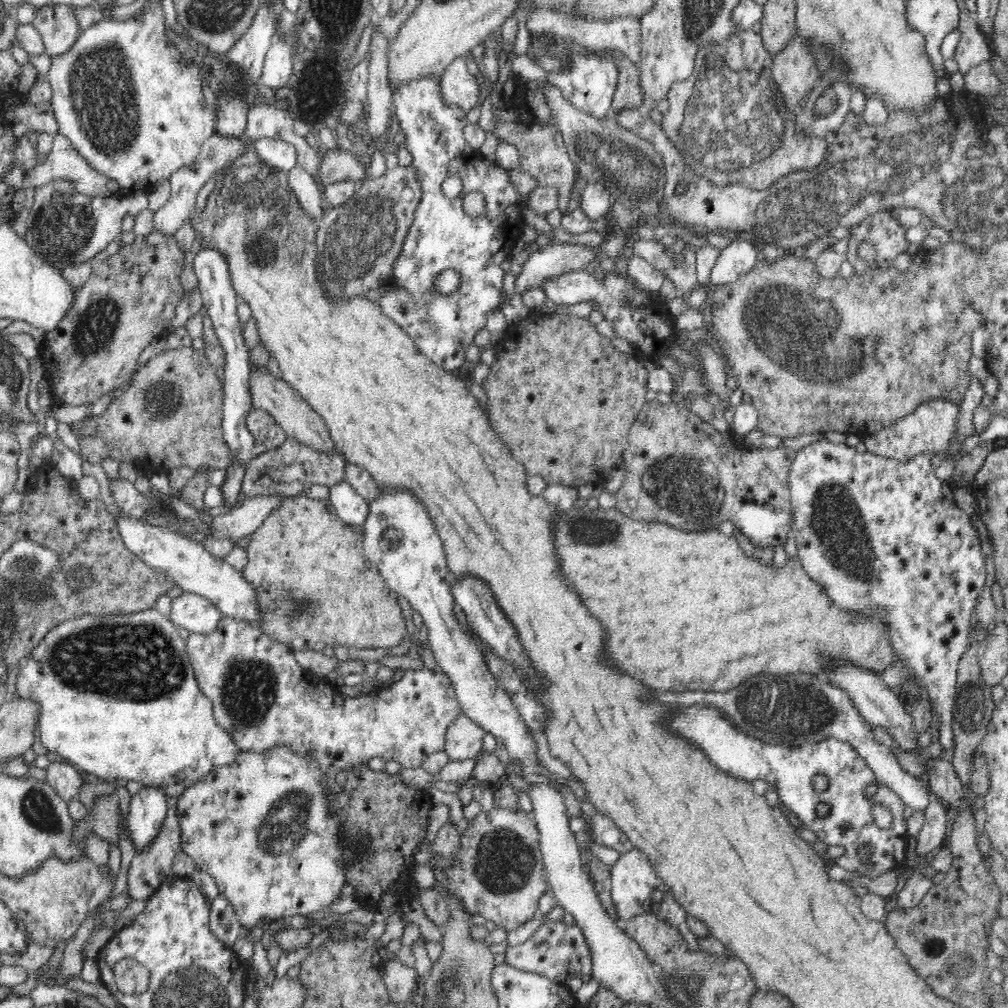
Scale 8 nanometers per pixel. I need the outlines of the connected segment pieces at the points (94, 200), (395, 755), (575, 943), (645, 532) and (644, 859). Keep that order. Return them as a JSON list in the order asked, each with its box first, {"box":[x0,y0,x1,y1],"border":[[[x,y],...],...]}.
[{"box":[30,178,148,270],"border":[[[56,178],[48,184],[34,188],[36,202],[46,202],[38,210],[30,232],[33,236],[33,247],[42,260],[62,270],[65,265],[75,265],[92,258],[102,251],[110,242],[120,238],[120,225],[125,214],[135,218],[148,208],[147,192],[134,196],[107,195],[87,196],[78,193],[74,181]]]},{"box":[185,616,462,779],"border":[[[223,616],[223,619],[220,620],[220,625],[214,632],[202,635],[193,634],[185,640],[185,645],[200,690],[204,692],[204,696],[208,696],[208,699],[212,700],[216,721],[234,737],[234,743],[238,745],[240,753],[246,751],[256,751],[260,753],[268,748],[272,748],[274,745],[288,744],[288,748],[294,748],[295,752],[303,752],[304,756],[314,757],[314,759],[318,761],[318,764],[320,764],[320,769],[324,771],[324,774],[330,776],[332,779],[334,779],[342,769],[347,771],[352,767],[367,765],[369,758],[381,758],[384,761],[394,760],[394,762],[398,762],[398,764],[407,768],[421,766],[423,760],[428,755],[445,750],[446,729],[462,714],[462,709],[460,709],[460,704],[458,704],[458,699],[456,699],[456,692],[454,692],[452,682],[448,679],[448,675],[440,669],[437,669],[437,671],[426,669],[426,667],[417,670],[406,669],[404,670],[402,678],[387,688],[380,688],[380,690],[368,695],[359,694],[354,698],[347,697],[342,694],[338,688],[330,687],[326,676],[318,678],[308,670],[300,667],[296,659],[294,659],[293,648],[286,647],[284,642],[272,639],[270,636],[264,634],[258,627],[250,625],[250,623],[245,622],[245,620],[228,619],[228,617]]]},{"box":[506,920,593,983],"border":[[[563,920],[548,921],[537,929],[527,931],[527,935],[521,943],[522,944],[518,944],[518,946],[509,946],[506,951],[506,963],[515,966],[516,969],[540,973],[542,976],[559,983],[564,983],[566,980],[570,980],[570,978],[582,978],[582,976],[588,976],[588,974],[592,973],[593,959],[591,951],[586,943],[586,937],[584,937],[582,929],[576,925],[576,922],[565,924]]]},{"box":[554,504,896,692],"border":[[[590,504],[584,510],[574,511],[572,507],[561,510],[556,516],[554,524],[554,545],[557,557],[560,560],[561,571],[566,584],[576,590],[582,603],[590,610],[590,614],[600,620],[602,626],[608,628],[612,624],[612,652],[616,652],[616,660],[628,668],[628,672],[636,672],[644,684],[652,684],[652,688],[670,690],[670,692],[684,692],[684,690],[696,690],[696,692],[722,692],[736,688],[742,680],[770,672],[770,675],[800,675],[810,674],[821,678],[828,668],[836,666],[853,666],[853,668],[865,668],[872,670],[874,674],[880,675],[888,666],[896,664],[895,648],[890,643],[890,633],[885,620],[892,613],[876,612],[874,616],[861,617],[849,610],[840,610],[830,596],[824,592],[822,584],[818,580],[812,580],[806,570],[800,566],[798,558],[790,558],[782,568],[776,568],[772,564],[762,564],[762,561],[748,558],[744,554],[743,547],[738,544],[734,535],[726,536],[718,528],[709,528],[707,531],[686,531],[676,526],[658,521],[641,521],[624,516],[618,509],[602,509]]]},{"box":[611,847,672,922],"border":[[[634,847],[631,852],[621,854],[618,861],[611,868],[612,898],[615,910],[621,922],[626,922],[628,917],[638,913],[656,914],[662,911],[663,902],[670,901],[668,894],[672,894],[665,883],[655,874],[654,867],[649,862],[648,856]]]}]

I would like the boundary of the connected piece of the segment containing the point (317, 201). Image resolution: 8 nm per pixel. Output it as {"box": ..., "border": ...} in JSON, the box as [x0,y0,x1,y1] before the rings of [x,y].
{"box":[287,164,324,220],"border":[[[296,164],[287,173],[287,185],[294,191],[298,205],[301,206],[310,217],[319,220],[324,212],[322,209],[322,195],[320,187],[316,185],[314,177],[308,171]]]}

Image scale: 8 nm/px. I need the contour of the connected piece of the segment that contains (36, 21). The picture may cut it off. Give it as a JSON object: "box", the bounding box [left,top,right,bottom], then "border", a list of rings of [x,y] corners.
{"box":[32,4,81,57],"border":[[[66,4],[37,8],[32,23],[41,34],[45,52],[50,57],[67,51],[81,31],[74,7]]]}

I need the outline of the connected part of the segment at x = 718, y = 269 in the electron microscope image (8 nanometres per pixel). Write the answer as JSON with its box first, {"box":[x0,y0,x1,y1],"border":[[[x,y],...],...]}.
{"box":[710,238,760,286],"border":[[[737,238],[720,250],[711,270],[710,286],[733,283],[740,275],[747,273],[759,259],[760,245],[757,241]]]}

